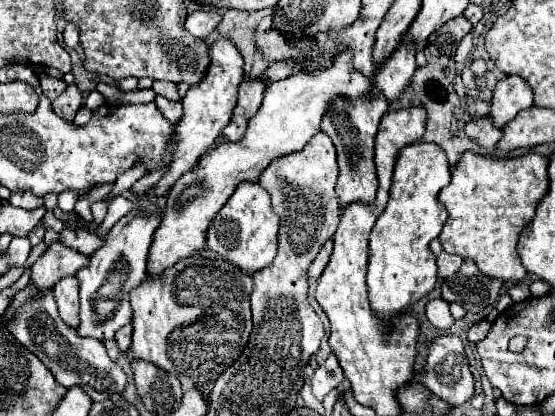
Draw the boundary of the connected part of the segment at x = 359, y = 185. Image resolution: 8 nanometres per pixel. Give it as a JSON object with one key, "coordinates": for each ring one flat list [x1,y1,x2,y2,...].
{"coordinates":[[368,91,364,97,358,97,352,101,352,97,340,97,340,101,332,103,332,109,324,113,322,131,332,137,334,147,338,151,338,183,336,183,336,195,340,199,340,205,346,207,354,201,372,203,376,197,376,167,374,167,374,137,378,133,378,123,382,115,388,111,388,101,384,101,382,93,376,93,372,97,372,91]]}

